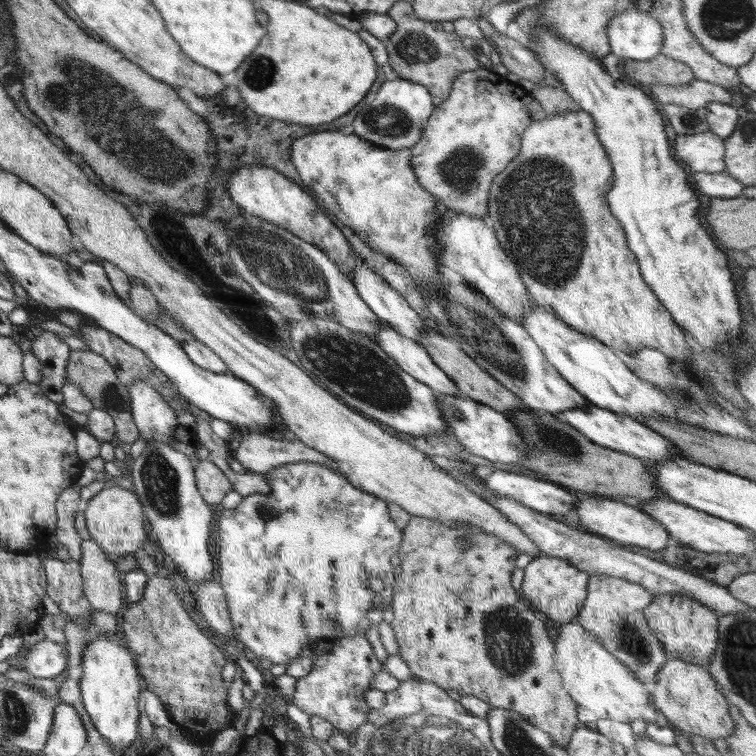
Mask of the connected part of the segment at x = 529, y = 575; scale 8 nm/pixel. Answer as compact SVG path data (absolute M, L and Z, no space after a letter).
M543 553L530 561L523 571L520 593L542 614L561 624L572 623L577 618L587 597L588 572L578 570L566 560Z

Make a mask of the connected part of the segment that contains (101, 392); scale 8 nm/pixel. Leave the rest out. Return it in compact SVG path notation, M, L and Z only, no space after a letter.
M71 350L66 367L67 379L80 387L82 394L93 402L93 408L107 412L115 422L116 436L126 444L133 444L139 438L138 427L134 424L129 388L118 380L116 368L96 351Z

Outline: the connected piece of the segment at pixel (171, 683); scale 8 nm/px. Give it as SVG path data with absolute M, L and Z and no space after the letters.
M162 572L149 577L141 600L118 616L120 622L118 635L133 654L139 674L147 681L146 686L164 703L171 721L184 730L186 736L192 737L198 744L206 744L222 730L234 728L234 721L237 720L241 707L236 708L230 704L229 688L222 685L222 681L224 683L225 680L229 680L223 674L225 657L215 641L190 619L182 606L181 598L174 591L169 575Z

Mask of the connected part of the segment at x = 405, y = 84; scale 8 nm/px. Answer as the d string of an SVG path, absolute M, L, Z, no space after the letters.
M408 79L386 80L376 92L376 100L358 112L352 128L356 136L378 147L411 149L420 140L434 107L431 92L425 86Z

